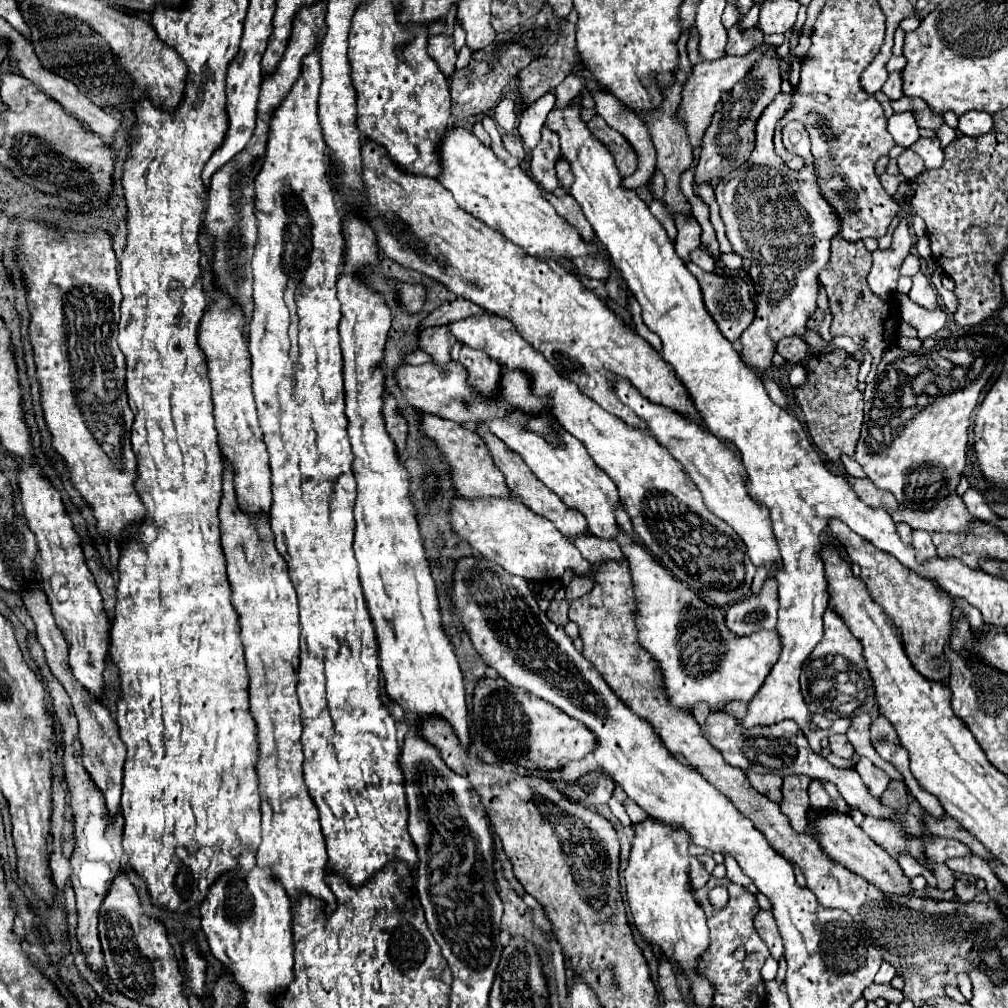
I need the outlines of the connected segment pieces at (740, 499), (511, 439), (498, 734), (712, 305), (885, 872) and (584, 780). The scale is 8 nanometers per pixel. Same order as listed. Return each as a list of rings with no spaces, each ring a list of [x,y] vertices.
[[[616,378],[616,394],[622,404],[632,408],[650,428],[650,434],[664,446],[668,452],[684,464],[684,470],[694,480],[698,490],[704,494],[704,502],[710,512],[714,512],[720,520],[732,526],[732,530],[744,540],[748,548],[748,556],[756,568],[764,568],[770,578],[774,578],[782,570],[780,552],[770,528],[770,518],[766,512],[766,506],[756,502],[746,488],[746,470],[742,464],[738,464],[738,454],[728,444],[720,442],[716,436],[712,436],[708,430],[700,428],[698,424],[686,420],[678,412],[670,412],[664,406],[658,406],[646,398],[640,396],[640,392],[630,386],[624,378]]]
[[[516,412],[506,420],[490,420],[488,426],[490,426],[492,434],[496,434],[510,450],[514,450],[516,454],[522,456],[522,460],[536,474],[536,478],[540,482],[544,482],[568,508],[584,514],[588,532],[592,536],[598,536],[604,540],[616,540],[618,530],[620,530],[616,516],[614,516],[614,510],[620,506],[620,496],[618,496],[616,484],[594,464],[594,460],[586,452],[584,444],[580,444],[580,440],[570,436],[560,424],[556,424],[556,432],[562,436],[564,446],[554,448],[546,440],[542,440],[542,436],[526,432],[524,422],[526,422],[526,416]]]
[[[484,678],[476,684],[474,690],[474,706],[470,712],[470,728],[476,736],[482,738],[482,742],[504,762],[522,766],[524,770],[558,770],[566,766],[570,760],[582,760],[586,754],[592,754],[598,746],[598,738],[578,720],[570,718],[556,706],[548,704],[546,700],[540,700],[534,694],[528,694],[524,690],[518,690],[510,686],[504,678]]]
[[[688,264],[688,270],[698,278],[700,288],[702,288],[702,296],[704,296],[704,304],[710,312],[710,316],[716,320],[720,332],[730,340],[738,340],[740,334],[748,328],[748,324],[752,324],[754,320],[754,286],[748,280],[742,280],[738,276],[718,276],[718,274],[708,274],[704,270],[700,270],[696,264]]]
[[[820,812],[816,814],[814,826],[820,834],[820,846],[832,860],[840,862],[854,874],[866,878],[870,884],[874,884],[884,894],[912,896],[914,890],[910,886],[910,878],[902,872],[900,864],[884,848],[880,848],[870,836],[866,836],[866,832],[860,826],[856,826],[850,816],[844,816],[840,812]]]
[[[586,772],[570,784],[560,784],[560,790],[568,796],[568,800],[588,808],[608,804],[614,794],[614,788],[616,782],[604,772]]]

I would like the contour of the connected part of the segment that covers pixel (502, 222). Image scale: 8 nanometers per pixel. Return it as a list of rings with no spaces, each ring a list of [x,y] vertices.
[[[464,128],[448,130],[440,144],[440,158],[442,174],[438,176],[438,182],[442,182],[454,194],[454,200],[466,212],[528,252],[528,256],[574,258],[606,252],[596,242],[582,240],[578,230],[556,214],[552,204],[540,194],[540,186],[522,168],[506,168],[506,164],[498,160],[494,152],[472,132]]]

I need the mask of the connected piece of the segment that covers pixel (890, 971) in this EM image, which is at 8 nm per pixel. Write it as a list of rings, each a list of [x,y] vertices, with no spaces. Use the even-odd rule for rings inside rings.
[[[884,962],[882,966],[880,966],[880,970],[878,970],[878,974],[876,974],[876,984],[890,984],[890,980],[896,976],[896,968],[892,966],[892,964],[888,964],[888,962]]]

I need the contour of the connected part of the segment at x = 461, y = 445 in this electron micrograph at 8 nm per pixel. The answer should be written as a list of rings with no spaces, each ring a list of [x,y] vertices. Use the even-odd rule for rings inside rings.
[[[422,414],[422,428],[424,428],[426,436],[436,440],[436,444],[444,452],[446,460],[452,464],[454,486],[464,498],[472,498],[472,500],[474,498],[510,498],[510,488],[508,488],[502,472],[494,464],[486,442],[476,432],[462,428],[458,422],[442,420],[442,418],[430,416],[430,414]]]

